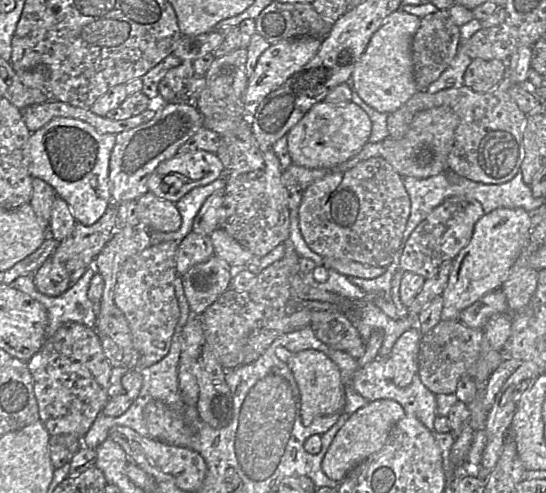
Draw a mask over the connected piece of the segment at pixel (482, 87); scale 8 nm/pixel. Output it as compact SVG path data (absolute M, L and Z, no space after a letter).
M475 59L464 73L463 86L475 92L484 93L496 89L506 75L505 63L499 60Z

